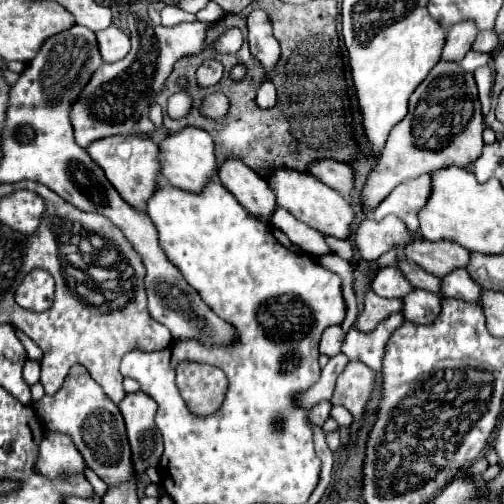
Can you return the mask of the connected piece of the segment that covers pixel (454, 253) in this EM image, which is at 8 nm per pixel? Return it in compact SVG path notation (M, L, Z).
M428 239L410 243L404 249L404 257L436 277L448 275L448 271L456 271L456 267L466 267L470 261L470 253L464 251L460 245L450 241L436 243Z

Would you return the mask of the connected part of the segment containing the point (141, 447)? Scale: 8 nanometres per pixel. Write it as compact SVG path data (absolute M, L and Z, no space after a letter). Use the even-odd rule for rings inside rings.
M140 391L126 395L118 407L126 423L134 473L142 475L150 465L156 467L162 455L162 435L154 427L154 415L158 405L154 399Z

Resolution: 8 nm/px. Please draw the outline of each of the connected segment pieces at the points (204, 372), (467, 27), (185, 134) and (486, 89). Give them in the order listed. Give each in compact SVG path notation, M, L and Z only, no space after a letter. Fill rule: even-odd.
M182 362L176 368L176 383L189 410L198 417L218 411L226 395L226 375L216 367Z
M456 23L456 27L450 27L448 39L442 51L444 61L462 61L464 55L472 49L472 43L476 39L476 23Z
M186 127L180 133L164 139L160 145L160 159L162 159L162 177L170 185L174 185L182 191L200 193L210 181L216 179L216 173L218 173L214 141L206 131L196 129L196 127Z
M480 67L474 71L478 91L480 91L480 103L482 103L482 115L486 117L490 111L490 89L492 89L492 71L490 67Z

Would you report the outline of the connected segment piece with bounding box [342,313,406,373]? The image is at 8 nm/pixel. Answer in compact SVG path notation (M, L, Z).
M393 313L388 319L384 319L372 333L360 333L356 329L350 329L342 343L342 353L348 355L348 359L362 361L370 369L380 373L388 339L392 331L396 331L404 321L406 319L402 313Z

